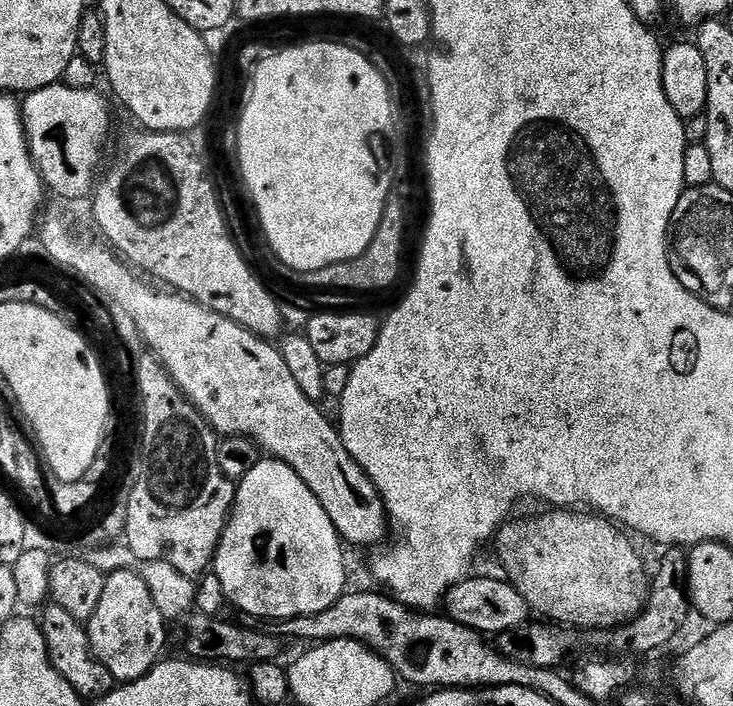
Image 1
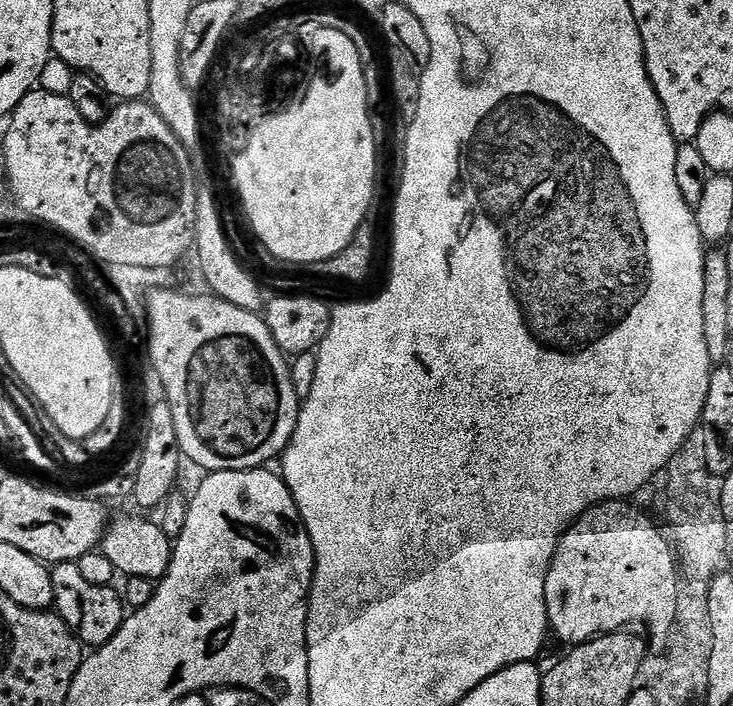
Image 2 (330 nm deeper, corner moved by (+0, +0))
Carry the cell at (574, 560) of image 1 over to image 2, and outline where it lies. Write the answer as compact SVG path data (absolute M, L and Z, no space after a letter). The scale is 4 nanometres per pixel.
M605 500L603 504L595 504L589 512L585 512L567 532L560 538L560 544L556 547L556 553L552 564L548 567L546 578L546 610L552 608L552 614L548 617L548 623L554 636L565 640L566 645L575 646L584 644L597 636L604 636L608 633L631 629L631 624L645 624L648 627L648 636L655 643L655 649L664 648L664 639L668 635L668 626L672 623L673 612L675 612L676 595L675 589L680 585L678 577L678 565L672 551L672 545L668 543L668 537L661 529L656 527L655 520L645 514L639 507L632 505L632 502L623 500Z

